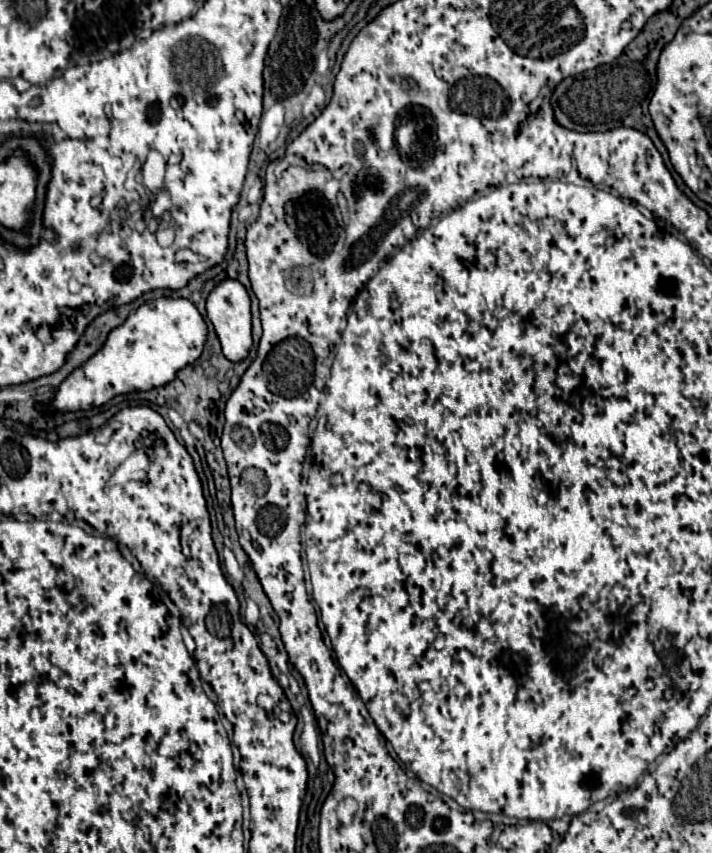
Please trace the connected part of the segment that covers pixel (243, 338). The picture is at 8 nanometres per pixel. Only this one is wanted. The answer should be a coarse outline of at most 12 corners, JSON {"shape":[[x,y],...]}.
{"shape":[[222,280],[206,302],[224,356],[242,360],[252,346],[250,296]]}

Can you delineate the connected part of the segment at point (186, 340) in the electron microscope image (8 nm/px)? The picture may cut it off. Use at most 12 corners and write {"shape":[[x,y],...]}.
{"shape":[[160,296],[114,328],[50,402],[90,410],[168,384],[206,322]]}

